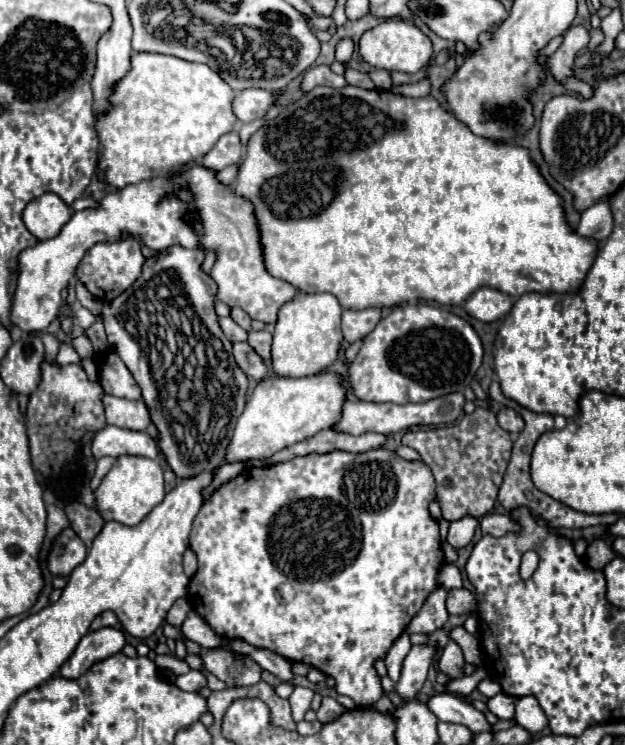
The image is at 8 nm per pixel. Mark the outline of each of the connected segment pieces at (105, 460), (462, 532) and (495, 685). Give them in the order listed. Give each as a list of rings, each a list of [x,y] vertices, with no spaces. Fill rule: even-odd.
[[[108,456],[102,457],[97,461],[96,471],[94,473],[93,478],[90,481],[90,487],[92,490],[95,490],[99,486],[102,478],[111,469],[115,461],[116,458],[108,457]]]
[[[466,515],[464,519],[452,521],[450,523],[450,531],[448,531],[448,543],[454,545],[456,549],[468,545],[474,539],[474,531],[478,527],[478,521],[470,515]]]
[[[486,678],[482,680],[479,683],[477,689],[487,698],[493,697],[501,691],[499,683],[491,678]]]

